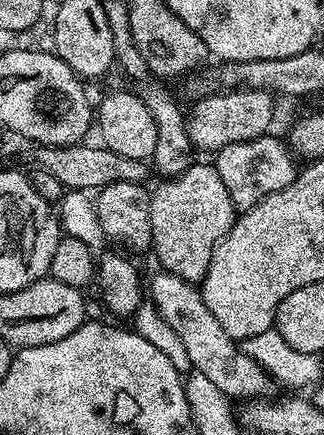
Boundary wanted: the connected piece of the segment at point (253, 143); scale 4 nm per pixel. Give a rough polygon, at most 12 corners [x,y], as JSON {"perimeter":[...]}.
{"perimeter":[[268,134],[213,163],[240,213],[295,180],[296,157]]}

